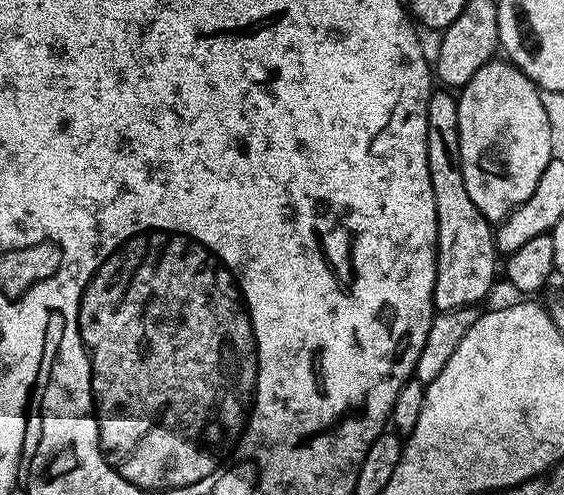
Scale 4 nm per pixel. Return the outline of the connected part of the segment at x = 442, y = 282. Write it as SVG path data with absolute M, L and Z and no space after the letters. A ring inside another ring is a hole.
M439 88L427 102L427 159L433 200L437 208L435 249L436 311L478 307L495 282L495 236L492 223L469 200L465 176L459 163L459 103L450 89Z

